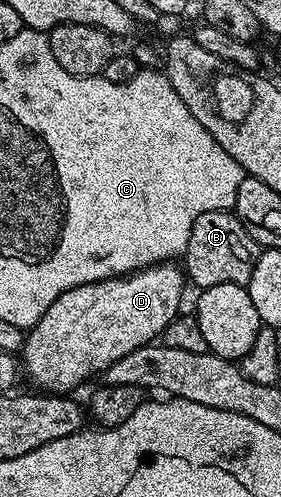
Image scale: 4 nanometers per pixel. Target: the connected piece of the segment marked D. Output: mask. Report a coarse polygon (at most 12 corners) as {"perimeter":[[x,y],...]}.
{"perimeter":[[160,263],[65,291],[22,372],[56,395],[106,374],[180,316]]}

